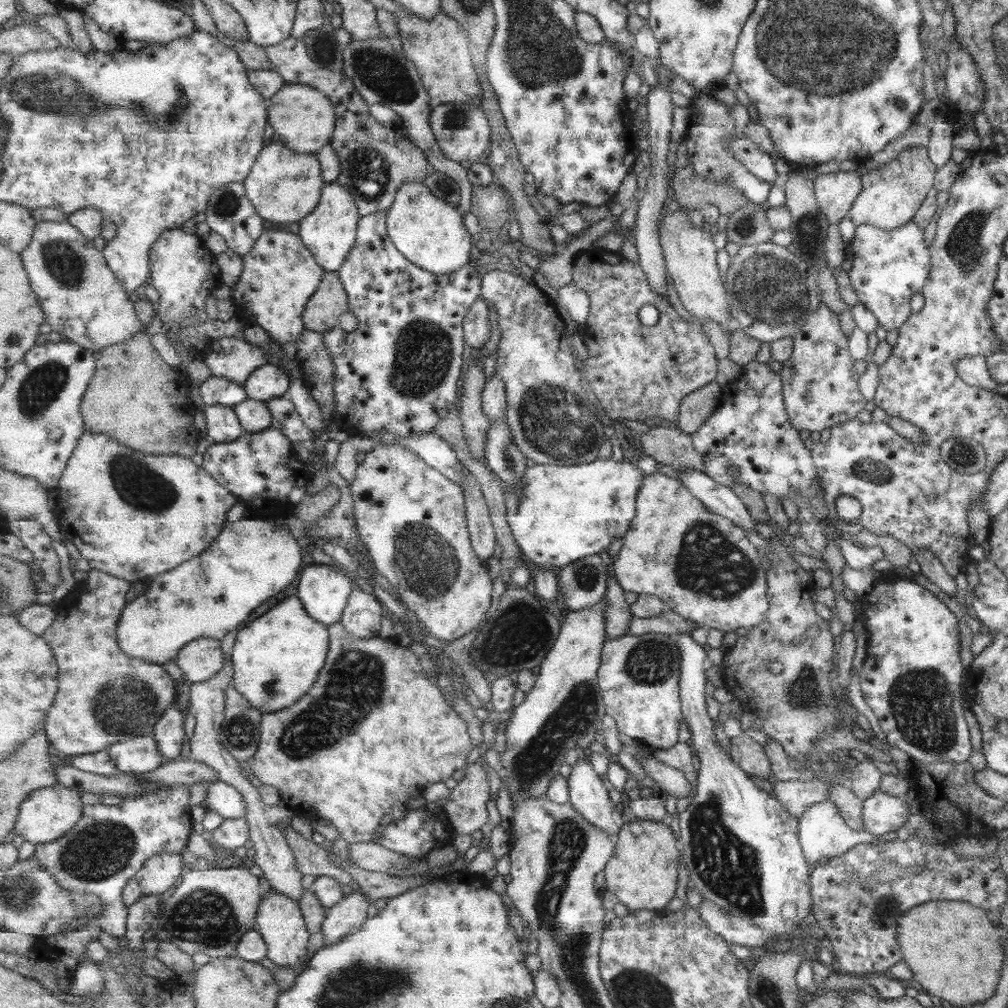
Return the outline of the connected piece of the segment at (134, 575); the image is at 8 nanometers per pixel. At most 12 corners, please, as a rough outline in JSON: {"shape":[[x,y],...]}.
{"shape":[[87,430],[53,510],[137,582],[207,551],[239,497]]}

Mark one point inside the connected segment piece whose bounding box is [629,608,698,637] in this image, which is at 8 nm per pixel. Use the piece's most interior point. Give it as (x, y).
(669, 623)

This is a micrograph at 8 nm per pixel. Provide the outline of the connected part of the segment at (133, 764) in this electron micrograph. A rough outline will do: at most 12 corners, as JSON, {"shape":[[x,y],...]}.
{"shape":[[149,736],[116,742],[119,772],[153,772],[165,762]]}

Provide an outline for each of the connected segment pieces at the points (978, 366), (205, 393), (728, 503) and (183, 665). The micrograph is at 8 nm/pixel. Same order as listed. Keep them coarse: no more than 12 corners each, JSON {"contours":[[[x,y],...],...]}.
{"contours":[[[984,356],[955,361],[964,384],[996,393]],[[224,376],[200,384],[203,406],[249,399],[245,386]],[[701,470],[677,472],[693,496],[733,524],[755,531],[755,520],[729,487]],[[219,639],[188,643],[177,656],[183,677],[205,682],[223,670]]]}

